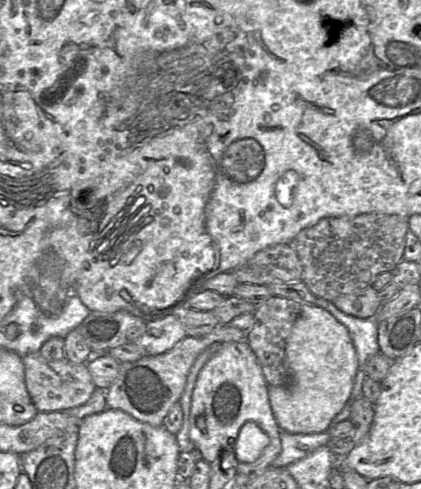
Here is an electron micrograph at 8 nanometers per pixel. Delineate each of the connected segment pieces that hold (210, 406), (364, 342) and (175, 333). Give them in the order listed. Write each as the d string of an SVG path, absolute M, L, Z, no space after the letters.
M247 341L224 343L221 349L211 357L198 374L192 395L190 410L190 439L201 453L203 460L212 463L220 458L225 450L234 453L234 446L242 426L247 422L256 423L269 437L269 444L259 458L252 463L239 462L237 473L251 473L270 465L281 451L281 429L274 417L270 401L269 386L263 375L260 363Z
M317 297L315 305L330 312L348 329L356 350L359 368L364 368L369 358L380 351L376 317L361 319L347 315L332 302L321 297Z
M179 314L148 321L144 334L134 344L142 347L147 355L159 355L171 350L186 337Z

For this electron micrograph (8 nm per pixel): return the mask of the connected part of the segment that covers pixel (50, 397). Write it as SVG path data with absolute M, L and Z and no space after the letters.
M40 354L22 357L27 392L39 412L60 411L80 406L87 402L96 385L86 364L76 364L63 358L47 361Z

